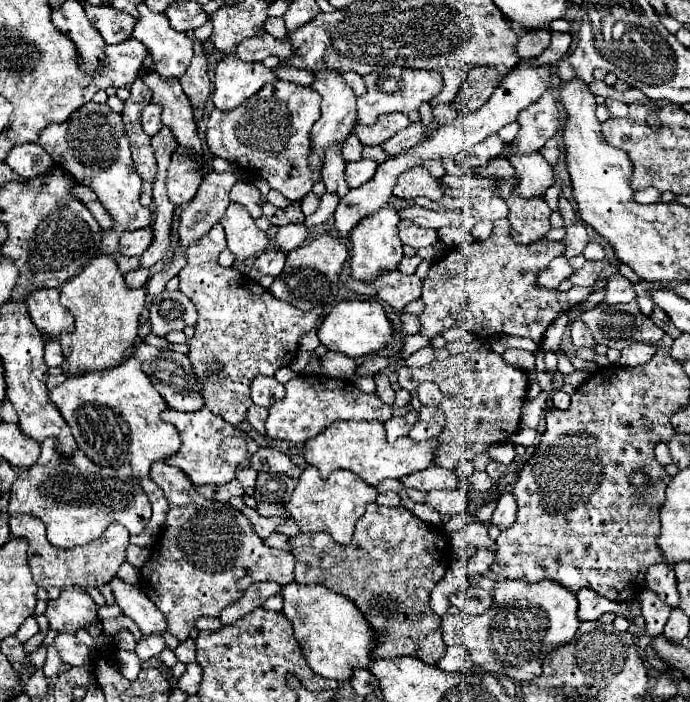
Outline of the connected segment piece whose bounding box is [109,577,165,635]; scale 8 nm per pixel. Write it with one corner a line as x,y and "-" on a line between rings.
113,577
109,587
113,591
115,605
119,605
123,615
131,617
145,635
165,633
165,619
161,611
147,599
147,595
143,595
139,587
133,587
119,577

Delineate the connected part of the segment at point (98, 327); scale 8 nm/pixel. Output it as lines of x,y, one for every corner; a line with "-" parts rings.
103,255
61,287
61,303
75,317
75,331
59,335
65,357
61,369
67,375
81,375
115,367
117,359
123,359
127,349
133,347
139,331
139,313
145,307
145,289
127,289
117,263

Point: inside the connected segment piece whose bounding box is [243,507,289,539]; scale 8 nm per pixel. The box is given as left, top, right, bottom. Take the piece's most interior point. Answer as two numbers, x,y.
264,527

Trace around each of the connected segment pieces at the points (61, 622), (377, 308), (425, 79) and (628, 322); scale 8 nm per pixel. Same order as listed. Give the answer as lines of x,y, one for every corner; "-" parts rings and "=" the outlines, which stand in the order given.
81,587
61,589
57,599
47,601
44,615
52,630
66,633
74,633
91,621
97,621
95,603
=
341,301
337,303
331,309
331,313
325,317
325,321
321,323
317,335
319,335
319,341
329,351
337,351
353,359
387,349
395,341
395,329
379,301
=
385,67
383,71
373,71
363,77
367,93
357,97
357,125
369,127
377,123
377,117
387,113
409,113
419,109
423,101
431,101
443,87
441,75
437,71
415,71
403,67
=
635,301
631,303
619,303
619,305
597,305
593,309
589,309
587,313
581,315
583,323
589,327
593,339
597,345
605,345
609,349
617,349
623,351
635,343
647,343
647,345
655,345
665,331
661,327
657,327
651,317
643,315
639,305

